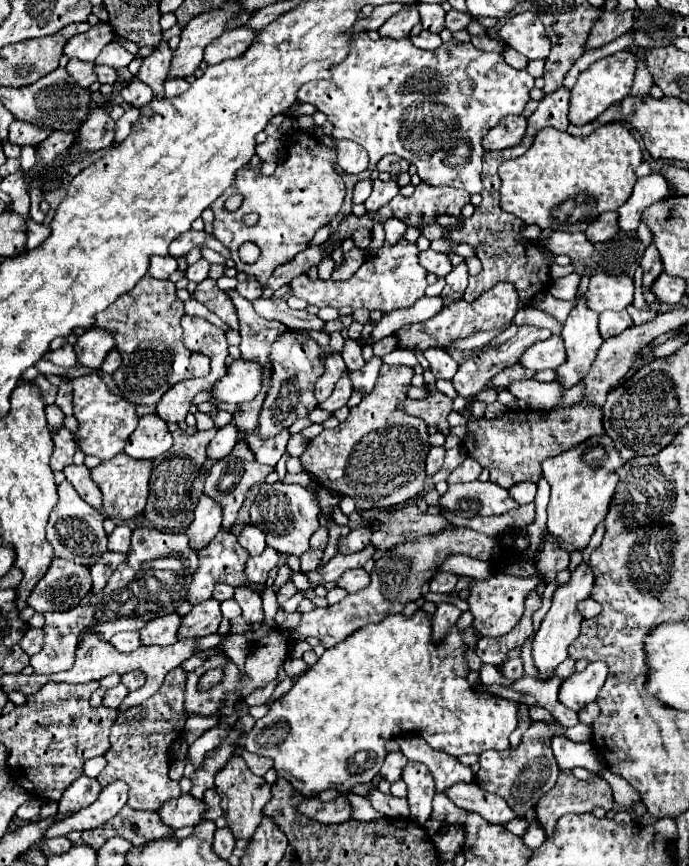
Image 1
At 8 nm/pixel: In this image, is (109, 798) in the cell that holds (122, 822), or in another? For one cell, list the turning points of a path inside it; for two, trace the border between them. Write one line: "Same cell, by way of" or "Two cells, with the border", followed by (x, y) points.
Two cells, with the border (82, 832), (102, 826), (110, 818), (114, 818), (127, 805)

